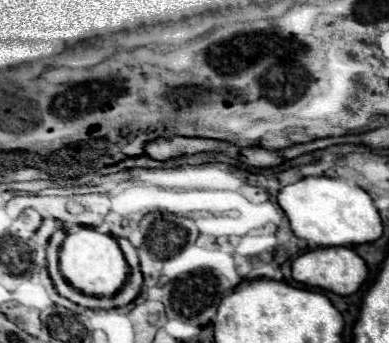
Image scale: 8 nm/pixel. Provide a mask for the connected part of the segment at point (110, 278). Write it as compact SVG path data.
M80 226L76 232L68 234L60 248L60 272L62 276L80 292L90 296L114 296L128 278L128 264L118 242L98 232L96 228Z

